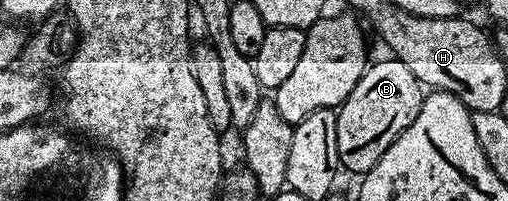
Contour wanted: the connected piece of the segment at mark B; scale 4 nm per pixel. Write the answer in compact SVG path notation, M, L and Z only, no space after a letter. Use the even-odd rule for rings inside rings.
M396 59L377 61L366 68L364 75L355 83L355 91L336 110L337 150L341 160L340 168L349 173L364 175L395 143L395 139L419 115L423 100L422 83Z

